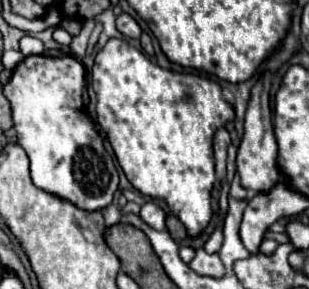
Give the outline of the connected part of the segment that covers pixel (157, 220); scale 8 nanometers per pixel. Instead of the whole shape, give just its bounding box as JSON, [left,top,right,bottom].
[139,202,167,230]

